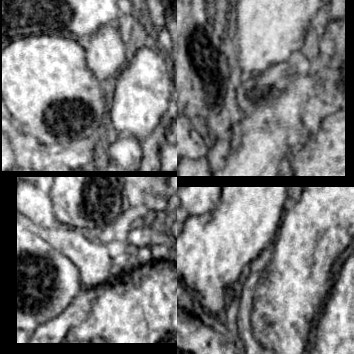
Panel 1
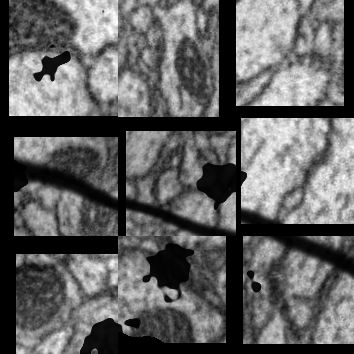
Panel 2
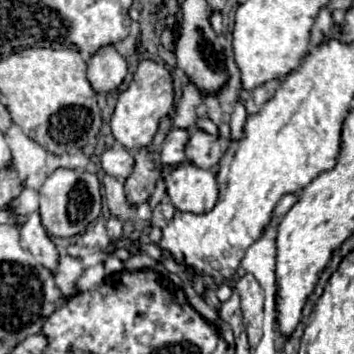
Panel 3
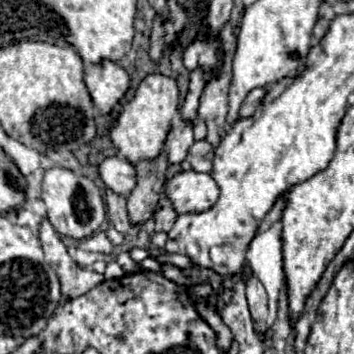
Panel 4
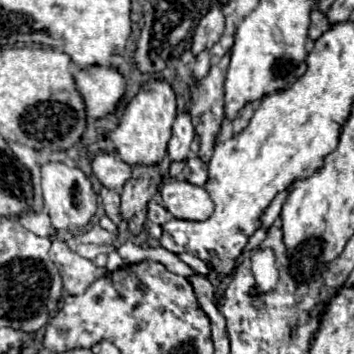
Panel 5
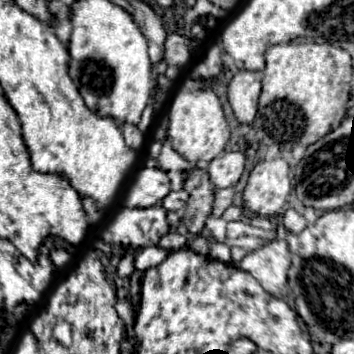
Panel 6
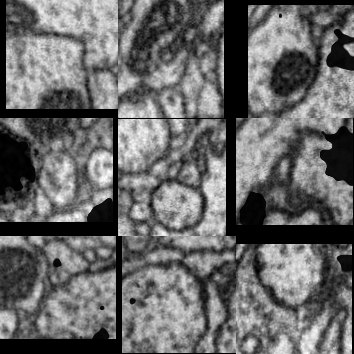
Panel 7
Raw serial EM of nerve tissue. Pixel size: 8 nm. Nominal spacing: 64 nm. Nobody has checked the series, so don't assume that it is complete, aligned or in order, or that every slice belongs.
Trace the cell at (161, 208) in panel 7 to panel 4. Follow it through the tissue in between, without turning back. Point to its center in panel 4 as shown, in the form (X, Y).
(190, 191)

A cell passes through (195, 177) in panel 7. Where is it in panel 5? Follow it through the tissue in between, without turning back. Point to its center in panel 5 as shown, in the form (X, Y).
(195, 170)

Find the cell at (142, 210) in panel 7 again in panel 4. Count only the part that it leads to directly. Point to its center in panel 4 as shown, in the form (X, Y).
(166, 218)

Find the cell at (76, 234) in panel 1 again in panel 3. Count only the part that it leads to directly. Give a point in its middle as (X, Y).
(69, 272)

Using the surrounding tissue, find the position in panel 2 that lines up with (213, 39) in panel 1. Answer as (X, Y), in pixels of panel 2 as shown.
(202, 54)

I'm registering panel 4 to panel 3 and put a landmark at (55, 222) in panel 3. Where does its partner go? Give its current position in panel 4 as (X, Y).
(62, 224)

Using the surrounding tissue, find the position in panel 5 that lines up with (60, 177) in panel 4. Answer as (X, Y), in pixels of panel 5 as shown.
(56, 173)

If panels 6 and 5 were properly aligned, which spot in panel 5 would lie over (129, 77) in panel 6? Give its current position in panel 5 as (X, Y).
(249, 68)

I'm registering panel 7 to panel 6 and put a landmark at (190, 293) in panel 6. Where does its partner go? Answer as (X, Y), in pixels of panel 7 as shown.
(147, 306)

